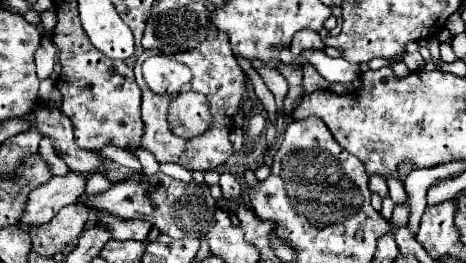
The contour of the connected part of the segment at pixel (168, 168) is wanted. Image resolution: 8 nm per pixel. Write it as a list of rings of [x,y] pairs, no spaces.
[[[161,163],[161,167],[159,167],[165,175],[171,175],[171,177],[175,177],[175,179],[179,179],[179,181],[191,181],[193,177],[191,177],[191,171],[189,169],[185,169],[185,167],[181,167],[181,165],[177,165],[177,163]]]

